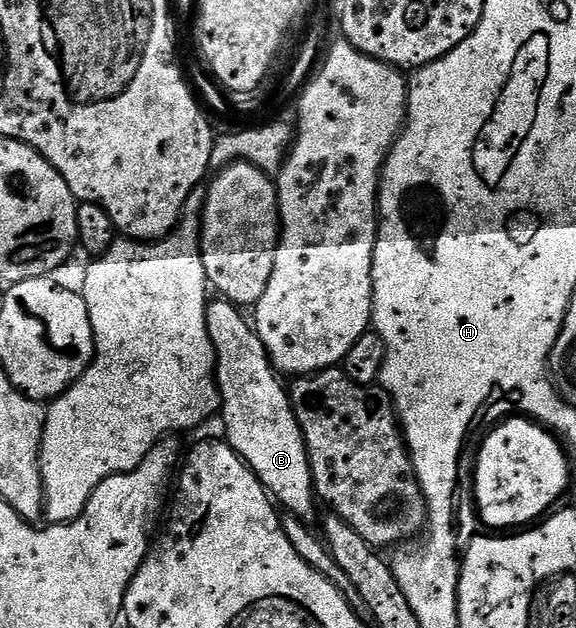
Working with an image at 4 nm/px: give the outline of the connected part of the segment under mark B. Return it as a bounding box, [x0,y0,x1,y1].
[207,300,317,523]

